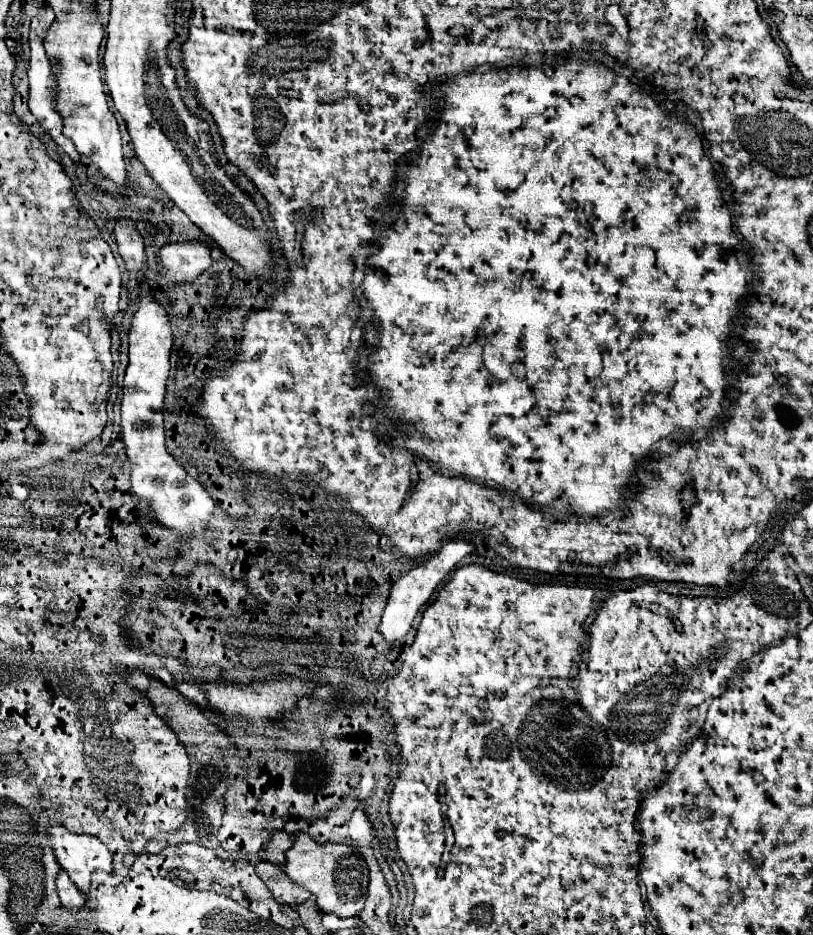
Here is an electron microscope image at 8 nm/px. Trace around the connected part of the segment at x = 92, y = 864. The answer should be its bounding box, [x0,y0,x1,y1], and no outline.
[48,825,112,897]

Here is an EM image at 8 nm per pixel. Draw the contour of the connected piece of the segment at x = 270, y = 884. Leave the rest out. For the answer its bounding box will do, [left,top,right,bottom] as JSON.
[256,861,310,905]

